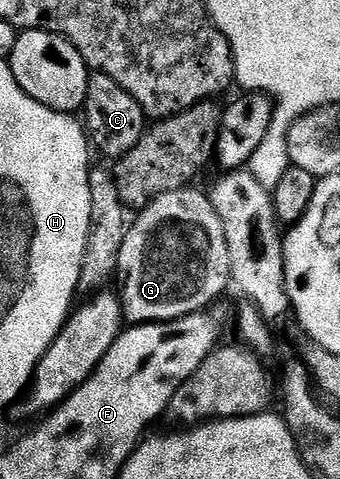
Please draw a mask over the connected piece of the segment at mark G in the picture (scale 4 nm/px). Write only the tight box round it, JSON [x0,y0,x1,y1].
[117,187,231,325]

